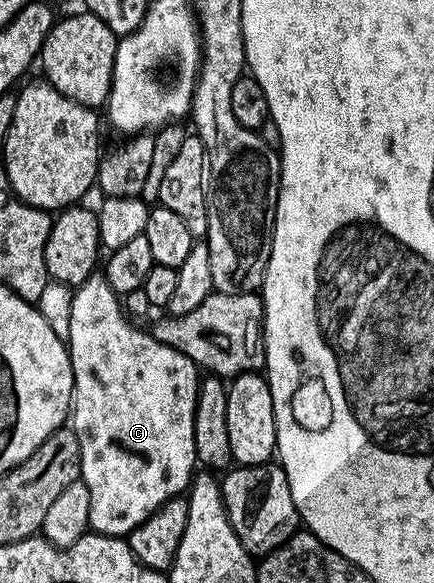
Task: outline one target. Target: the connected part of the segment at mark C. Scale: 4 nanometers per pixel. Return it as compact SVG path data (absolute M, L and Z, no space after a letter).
M98 273L84 280L73 292L72 321L70 322L70 338L68 350L70 364L74 374L74 401L72 404L72 430L80 441L80 465L82 474L80 481L88 485L88 521L89 530L95 535L129 536L136 525L140 525L166 499L181 496L189 488L195 474L198 458L196 457L196 405L198 404L198 385L200 382L200 368L187 355L164 345L154 339L149 330L137 331L135 324L128 318L123 304L120 302L119 292L113 291L108 281Z

